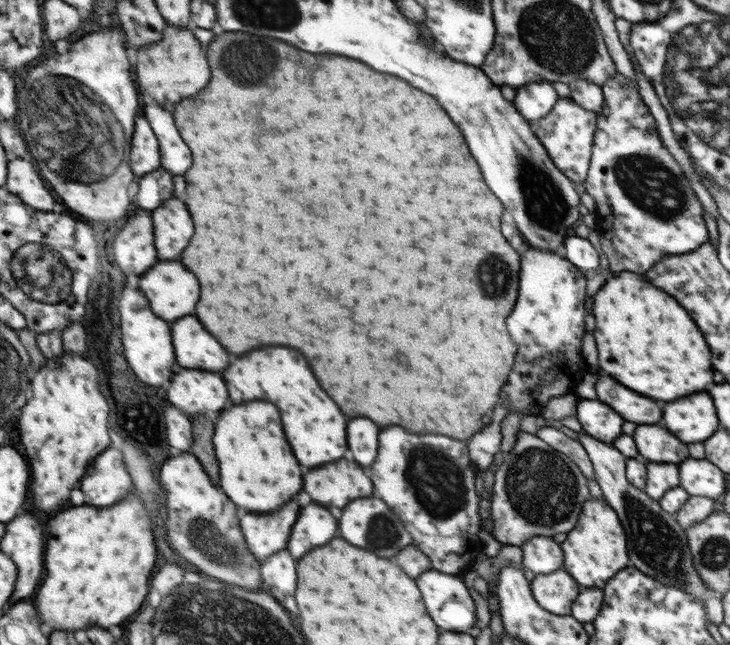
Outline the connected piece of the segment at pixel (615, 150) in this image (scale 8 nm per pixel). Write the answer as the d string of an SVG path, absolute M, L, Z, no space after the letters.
M616 74L613 79L608 79L606 83L601 86L603 90L604 104L602 105L601 111L597 114L597 130L594 135L594 144L592 150L592 159L589 164L588 178L585 180L586 192L594 198L596 205L595 216L596 216L596 227L595 231L600 237L600 245L602 251L610 262L610 272L622 272L622 270L630 270L630 272L648 272L650 268L654 267L658 261L665 258L665 255L682 255L690 254L710 241L709 238L709 227L704 224L704 217L702 216L702 204L700 200L696 198L694 190L688 186L688 180L684 176L684 172L680 170L680 166L676 164L676 159L672 158L668 154L668 150L664 148L660 136L658 136L658 130L656 130L656 122L652 118L652 114L648 112L646 104L642 102L640 93L636 84L633 84L633 80L626 78L623 74Z

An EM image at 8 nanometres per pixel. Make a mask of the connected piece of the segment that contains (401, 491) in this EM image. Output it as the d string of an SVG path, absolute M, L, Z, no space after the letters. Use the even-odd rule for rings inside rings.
M390 426L382 432L378 458L370 472L374 472L374 484L378 484L374 496L386 500L406 520L406 528L414 532L414 546L432 560L434 570L458 574L458 570L476 560L483 541L474 484L478 470L468 458L466 442L448 436L418 436ZM466 550L468 560L464 560Z

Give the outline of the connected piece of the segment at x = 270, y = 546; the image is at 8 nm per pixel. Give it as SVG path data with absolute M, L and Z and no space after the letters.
M294 496L292 502L286 502L280 510L268 514L246 514L241 518L241 528L251 553L264 562L278 551L288 548L288 538L292 536L292 526L298 518L300 502Z

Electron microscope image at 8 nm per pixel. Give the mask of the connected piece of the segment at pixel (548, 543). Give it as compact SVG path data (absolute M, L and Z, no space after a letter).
M533 536L522 546L523 565L536 575L549 575L564 564L560 544L546 536Z

